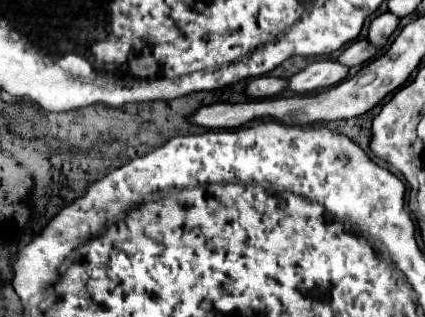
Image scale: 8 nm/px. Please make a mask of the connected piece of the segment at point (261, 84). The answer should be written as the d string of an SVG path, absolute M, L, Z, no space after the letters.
M262 76L254 78L246 86L246 94L252 98L274 98L280 92L288 88L288 78L274 78L274 76Z

